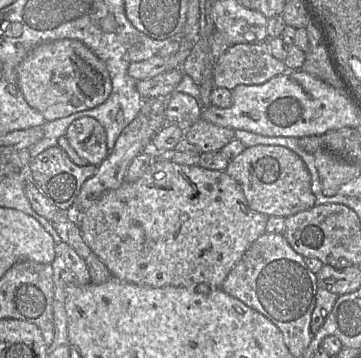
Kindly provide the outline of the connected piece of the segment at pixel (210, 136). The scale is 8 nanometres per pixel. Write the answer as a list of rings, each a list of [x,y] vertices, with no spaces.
[[[199,119],[185,132],[184,138],[196,145],[202,153],[217,152],[235,138],[235,131]]]

